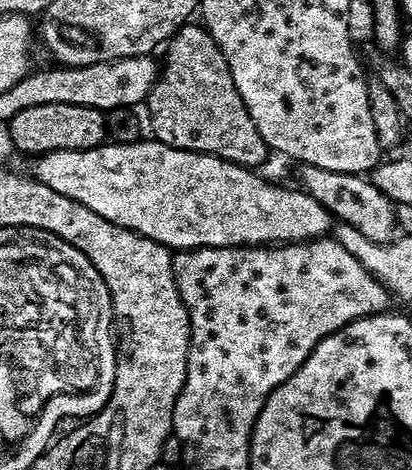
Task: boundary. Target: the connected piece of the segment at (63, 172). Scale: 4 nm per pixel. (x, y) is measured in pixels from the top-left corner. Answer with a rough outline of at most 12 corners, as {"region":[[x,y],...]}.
{"region":[[151,137],[32,178],[173,252],[306,243],[334,216]]}

